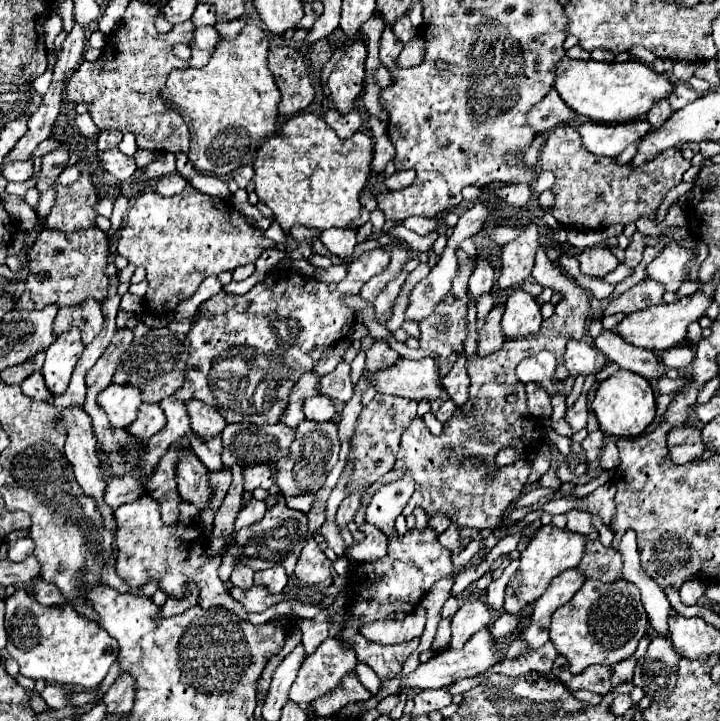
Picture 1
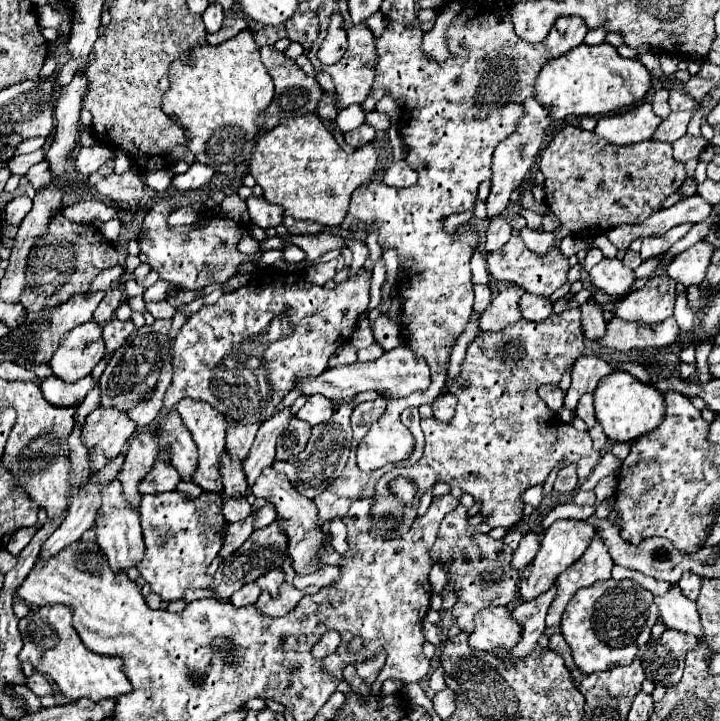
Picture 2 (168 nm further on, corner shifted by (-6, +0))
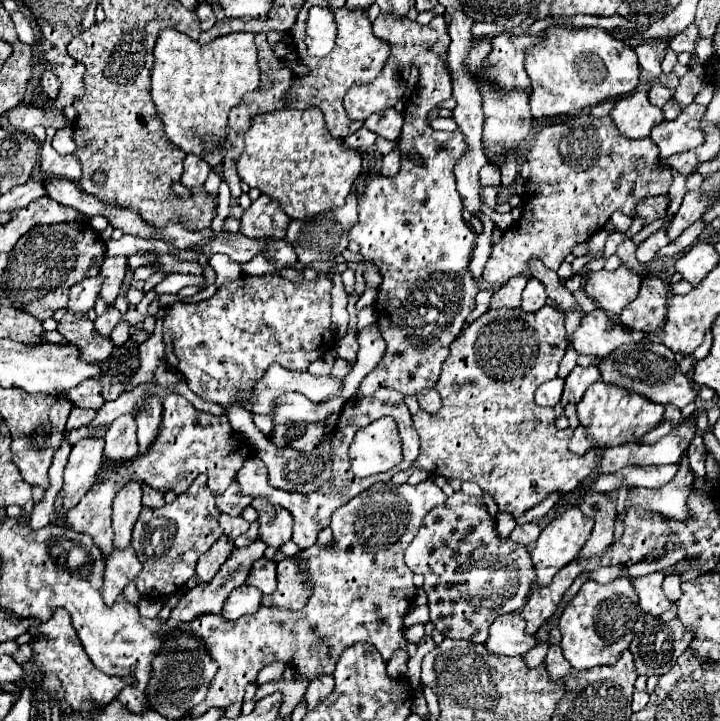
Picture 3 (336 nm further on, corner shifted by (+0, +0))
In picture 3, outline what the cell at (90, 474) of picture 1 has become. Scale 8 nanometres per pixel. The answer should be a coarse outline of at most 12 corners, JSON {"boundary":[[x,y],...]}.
{"boundary":[[132,547],[106,559],[102,597],[108,607],[142,571]]}

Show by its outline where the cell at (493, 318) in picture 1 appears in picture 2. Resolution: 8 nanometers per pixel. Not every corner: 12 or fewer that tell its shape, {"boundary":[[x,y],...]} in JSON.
{"boundary":[[508,287],[482,313],[480,329],[496,333],[518,323],[524,289]]}

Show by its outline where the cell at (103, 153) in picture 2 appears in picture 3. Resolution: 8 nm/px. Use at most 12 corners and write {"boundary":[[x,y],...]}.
{"boundary":[[46,129],[40,171],[44,177],[80,181],[74,155],[58,155],[51,142],[56,130]]}

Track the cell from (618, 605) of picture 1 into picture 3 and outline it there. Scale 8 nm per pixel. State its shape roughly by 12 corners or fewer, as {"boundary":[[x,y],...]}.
{"boundary":[[628,579],[586,581],[558,619],[576,669],[614,665],[646,615]]}

